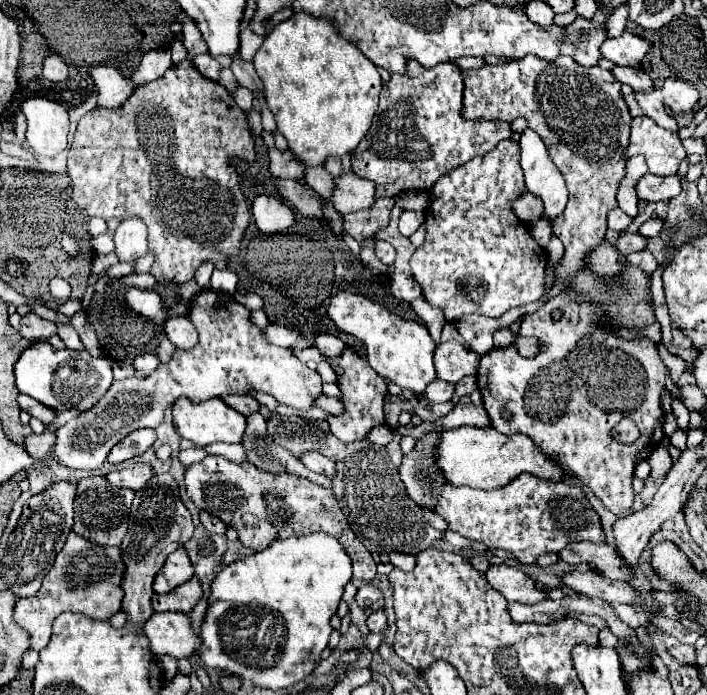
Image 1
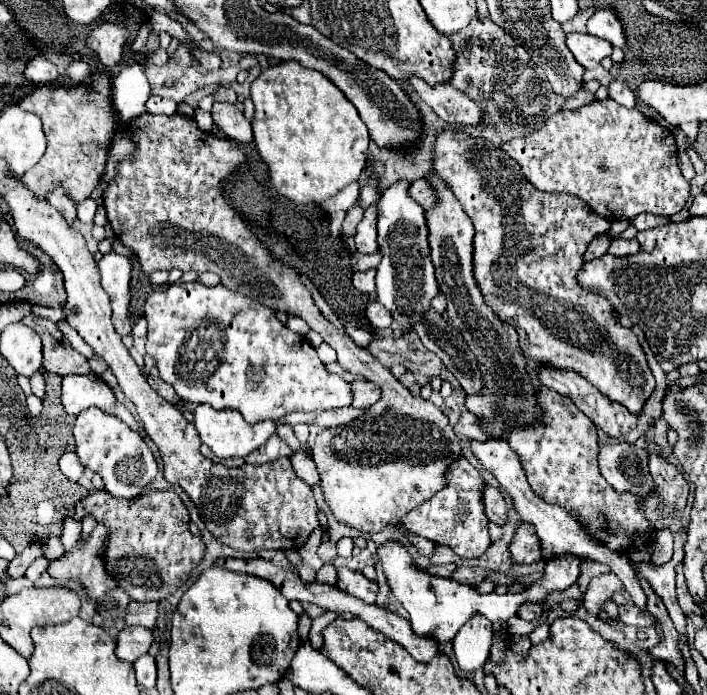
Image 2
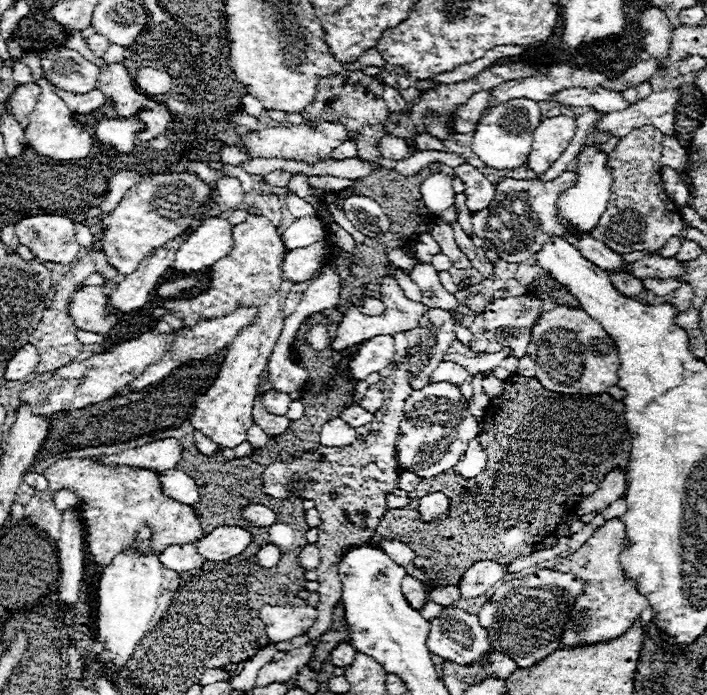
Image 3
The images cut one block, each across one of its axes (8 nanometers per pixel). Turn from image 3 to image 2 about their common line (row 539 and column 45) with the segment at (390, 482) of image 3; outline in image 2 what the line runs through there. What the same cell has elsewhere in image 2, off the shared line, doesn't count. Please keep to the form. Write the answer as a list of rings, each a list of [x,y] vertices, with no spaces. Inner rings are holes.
[[[26,316],[26,318],[22,318],[22,322],[30,328],[34,328],[34,332],[40,334],[40,338],[42,338],[42,346],[44,346],[42,368],[46,372],[54,372],[58,376],[90,374],[88,360],[70,346],[70,342],[64,338],[64,334],[56,326],[56,322],[50,322],[50,320],[38,318],[38,316]]]

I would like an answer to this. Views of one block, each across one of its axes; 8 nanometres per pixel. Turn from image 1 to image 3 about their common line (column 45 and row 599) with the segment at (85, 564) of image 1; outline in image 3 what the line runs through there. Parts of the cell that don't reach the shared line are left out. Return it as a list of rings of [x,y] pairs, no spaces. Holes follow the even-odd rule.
[[[620,518],[606,520],[604,526],[600,526],[592,538],[580,546],[574,554],[562,558],[554,568],[564,572],[578,574],[584,584],[586,592],[576,600],[576,606],[572,610],[572,618],[564,626],[562,644],[594,644],[600,640],[612,640],[620,636],[624,630],[628,630],[636,618],[640,618],[640,612],[648,606],[648,600],[638,592],[636,582],[624,576],[624,568],[620,564],[620,552],[626,544],[626,528]]]

